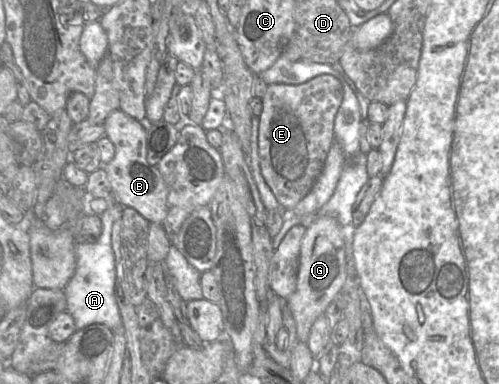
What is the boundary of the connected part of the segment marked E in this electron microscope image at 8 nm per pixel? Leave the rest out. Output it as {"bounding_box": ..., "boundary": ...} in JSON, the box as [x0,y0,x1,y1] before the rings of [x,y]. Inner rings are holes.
{"bounding_box":[259,74,342,210],"boundary":[[[328,74],[298,85],[268,85],[259,116],[259,162],[267,185],[283,209],[292,210],[320,175],[335,141],[334,120],[342,100],[340,81]]]}

